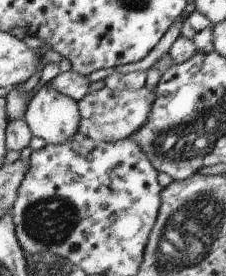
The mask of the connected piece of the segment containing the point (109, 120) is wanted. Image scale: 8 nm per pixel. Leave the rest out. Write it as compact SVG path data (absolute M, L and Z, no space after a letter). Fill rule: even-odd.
M146 86L130 90L104 87L86 94L85 98L79 100L81 125L78 135L97 142L120 142L123 138L130 138L148 121L156 101L156 92Z

